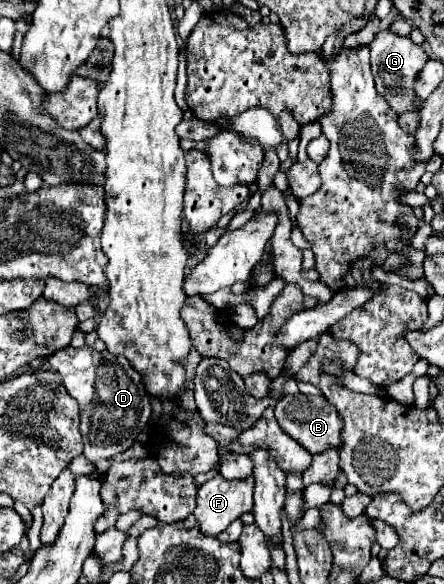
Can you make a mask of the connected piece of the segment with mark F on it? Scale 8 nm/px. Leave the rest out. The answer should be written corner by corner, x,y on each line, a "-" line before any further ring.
221,475
203,483
197,489
195,519
203,535
219,535
231,521
251,511
253,507
253,477
227,481

